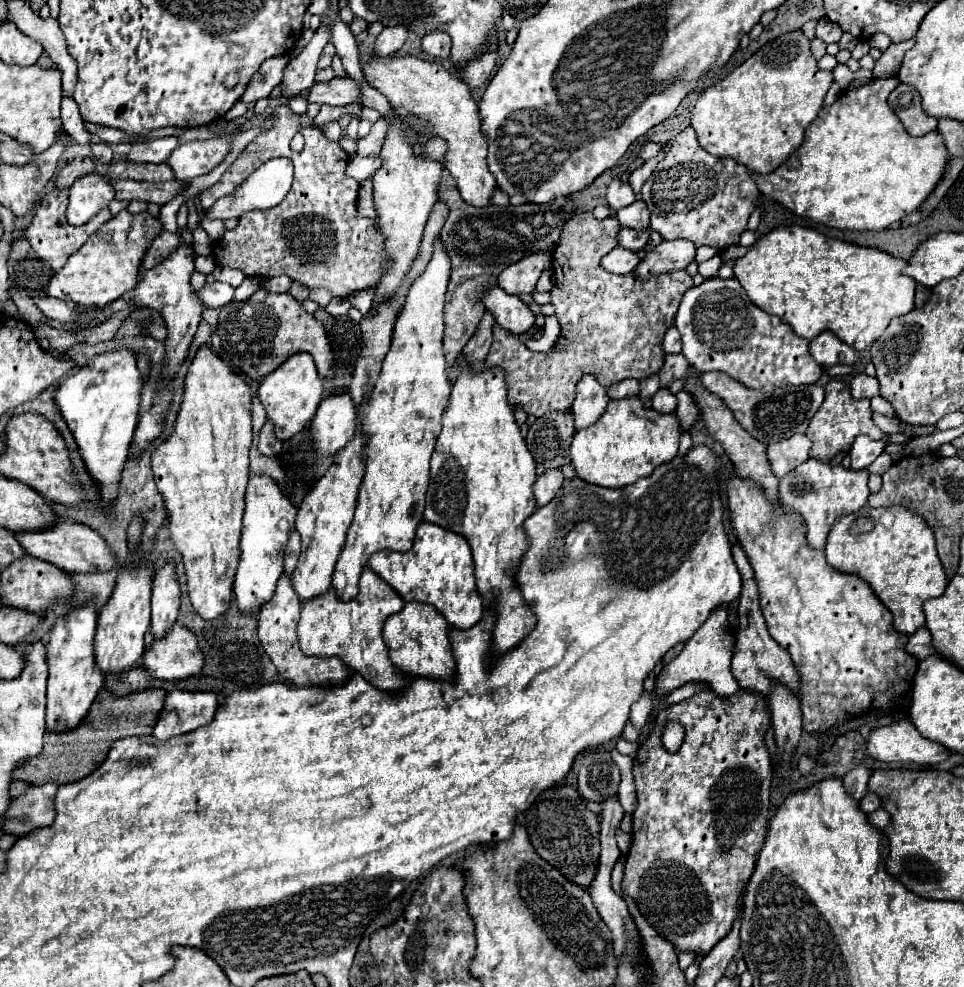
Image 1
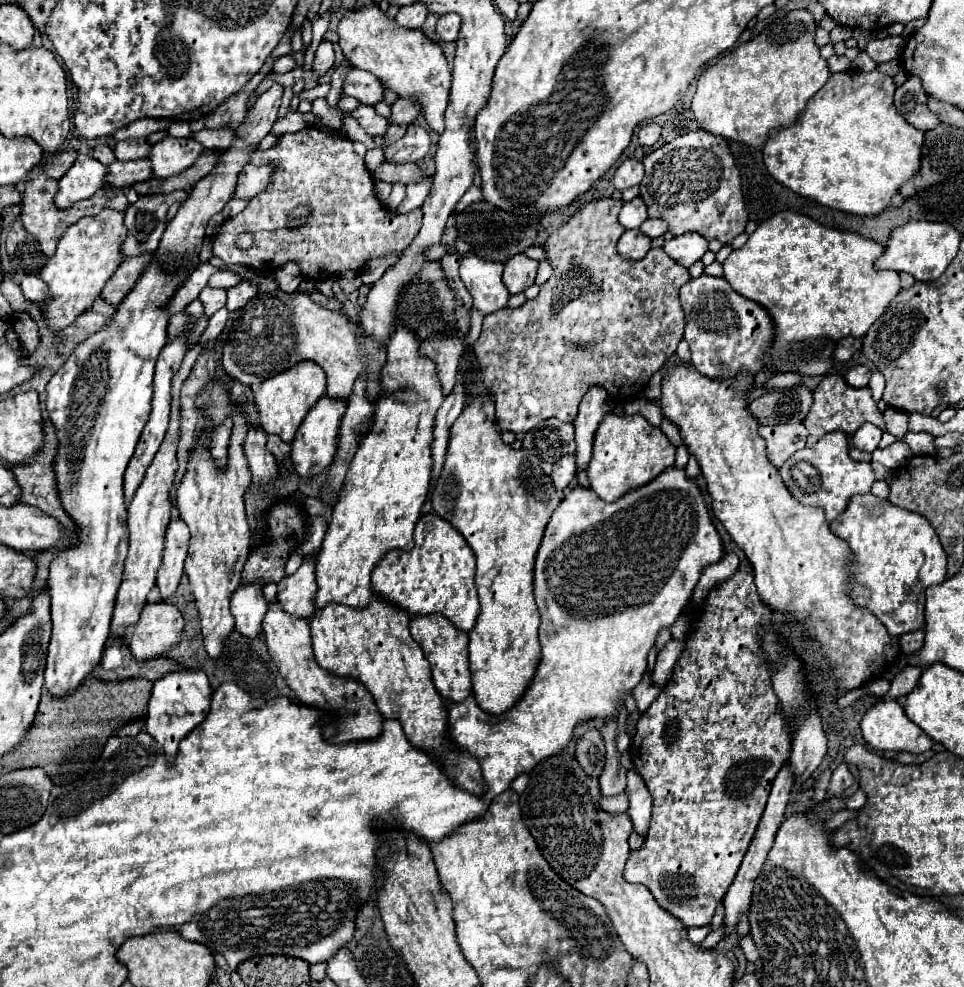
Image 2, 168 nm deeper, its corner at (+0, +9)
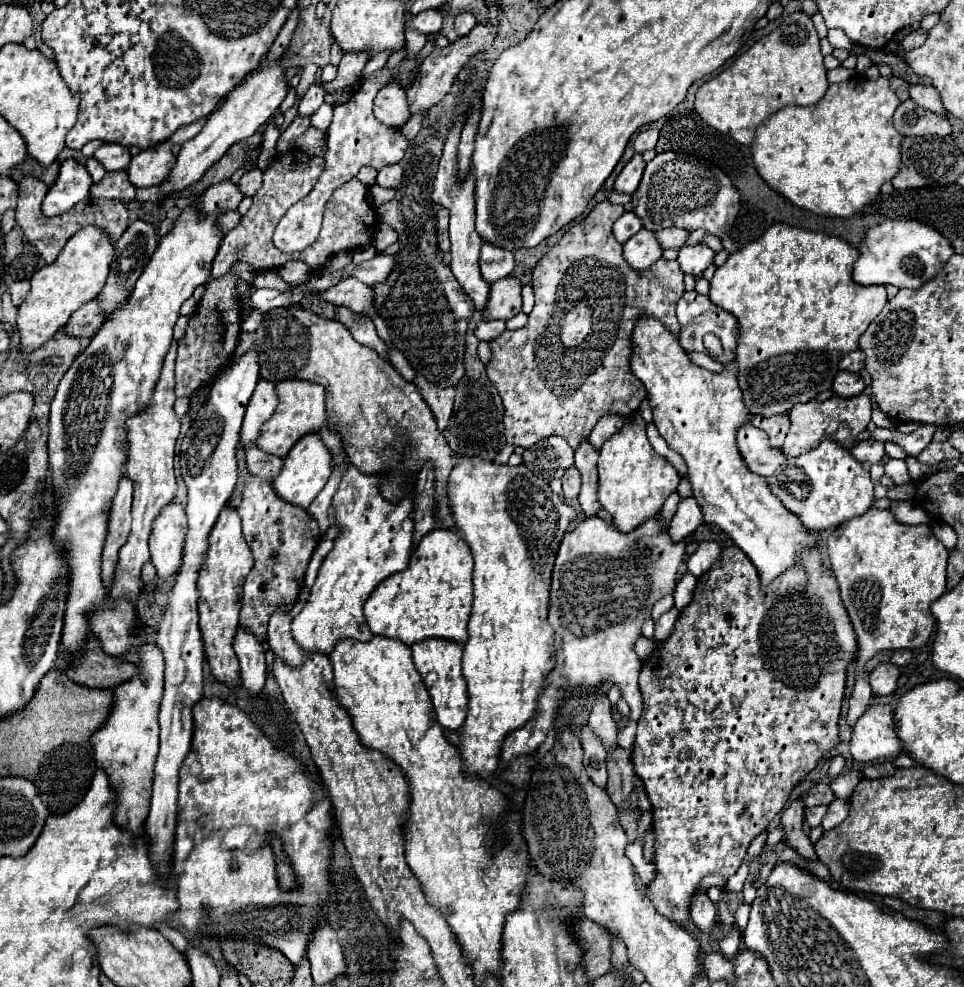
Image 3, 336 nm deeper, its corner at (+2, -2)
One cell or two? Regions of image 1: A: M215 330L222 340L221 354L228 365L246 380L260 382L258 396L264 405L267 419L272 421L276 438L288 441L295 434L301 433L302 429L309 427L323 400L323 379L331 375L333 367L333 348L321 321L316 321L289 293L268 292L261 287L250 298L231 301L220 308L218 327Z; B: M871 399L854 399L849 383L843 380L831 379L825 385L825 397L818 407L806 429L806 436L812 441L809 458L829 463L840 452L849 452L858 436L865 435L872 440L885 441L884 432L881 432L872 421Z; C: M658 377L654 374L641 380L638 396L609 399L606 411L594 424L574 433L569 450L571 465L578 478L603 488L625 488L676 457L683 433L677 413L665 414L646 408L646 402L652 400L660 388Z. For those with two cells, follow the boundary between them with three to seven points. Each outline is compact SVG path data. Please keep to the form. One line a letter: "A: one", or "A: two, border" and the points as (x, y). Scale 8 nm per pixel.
A: two, border (323, 378), (317, 372), (310, 354), (307, 351), (300, 350), (288, 355), (259, 381)
B: one
C: one

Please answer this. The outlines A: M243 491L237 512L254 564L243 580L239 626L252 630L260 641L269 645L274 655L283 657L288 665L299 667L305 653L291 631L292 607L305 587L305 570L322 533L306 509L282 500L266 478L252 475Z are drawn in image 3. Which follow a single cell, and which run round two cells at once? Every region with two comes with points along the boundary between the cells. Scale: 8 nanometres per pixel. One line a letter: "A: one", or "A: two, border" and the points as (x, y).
A: two, border (292, 604), (279, 604), (273, 610), (268, 620), (266, 641)

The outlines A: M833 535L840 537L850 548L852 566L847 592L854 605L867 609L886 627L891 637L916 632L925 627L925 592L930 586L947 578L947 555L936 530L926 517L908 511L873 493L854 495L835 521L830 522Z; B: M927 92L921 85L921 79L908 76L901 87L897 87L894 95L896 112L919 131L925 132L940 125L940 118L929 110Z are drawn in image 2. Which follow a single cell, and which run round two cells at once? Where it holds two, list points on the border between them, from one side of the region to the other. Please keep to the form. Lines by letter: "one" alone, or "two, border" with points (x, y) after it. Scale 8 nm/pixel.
A: one
B: one

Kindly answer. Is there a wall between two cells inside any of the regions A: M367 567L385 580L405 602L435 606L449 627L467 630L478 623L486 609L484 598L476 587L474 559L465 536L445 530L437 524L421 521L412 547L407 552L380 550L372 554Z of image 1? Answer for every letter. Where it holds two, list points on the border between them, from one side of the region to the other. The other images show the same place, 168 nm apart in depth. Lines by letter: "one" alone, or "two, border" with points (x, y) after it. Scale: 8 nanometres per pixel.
A: one

